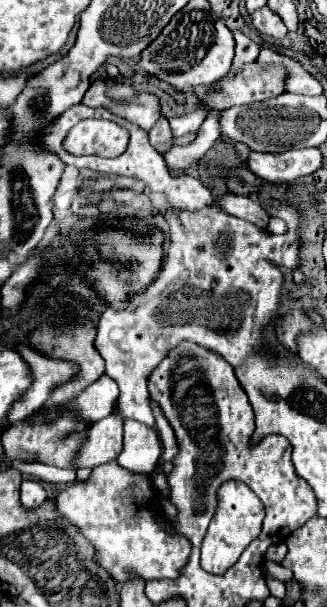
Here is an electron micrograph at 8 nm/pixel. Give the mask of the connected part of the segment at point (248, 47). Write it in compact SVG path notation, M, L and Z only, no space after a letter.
M234 31L234 39L236 39L236 53L234 53L234 61L232 61L232 69L228 73L228 79L236 77L236 73L240 73L240 69L244 65L252 63L260 53L260 45L254 43L252 39L248 39L246 35L242 35L240 31Z

